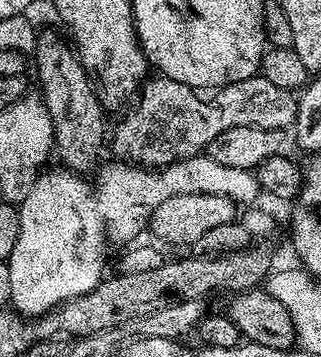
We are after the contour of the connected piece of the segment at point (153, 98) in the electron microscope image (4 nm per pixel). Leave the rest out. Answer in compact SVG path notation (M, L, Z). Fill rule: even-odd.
M154 76L143 82L142 89L138 91L132 105L122 116L123 118L115 126L113 123L112 126L113 157L139 168L151 168L150 166L170 168L173 167L170 166L173 162L183 161L182 163L185 163L197 154L203 153L210 147L212 140L216 140L216 136L220 136L222 132L228 132L228 128L255 126L265 130L284 130L293 127L298 120L298 98L295 91L276 88L272 80L261 76L222 86L219 90L207 94L199 92L188 84L180 84L171 78Z

